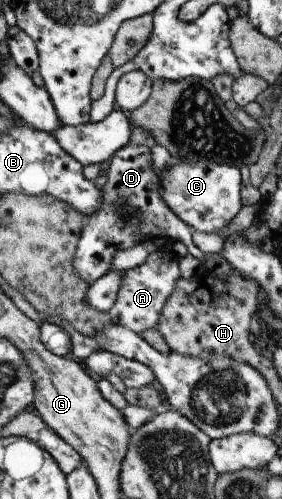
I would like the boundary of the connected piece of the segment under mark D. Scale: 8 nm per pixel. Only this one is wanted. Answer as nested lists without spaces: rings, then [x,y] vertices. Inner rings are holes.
[[[126,145],[115,152],[106,168],[107,182],[103,188],[105,202],[101,210],[97,210],[93,216],[87,218],[73,258],[73,268],[77,272],[75,276],[81,276],[90,285],[108,272],[107,268],[111,268],[113,252],[121,248],[131,248],[135,244],[157,238],[183,242],[186,247],[192,242],[191,226],[173,214],[159,194],[159,180],[153,172],[151,150],[147,146]],[[123,202],[129,202],[129,206],[135,210],[131,222],[127,224],[119,218],[121,214],[117,214],[121,212]]]

